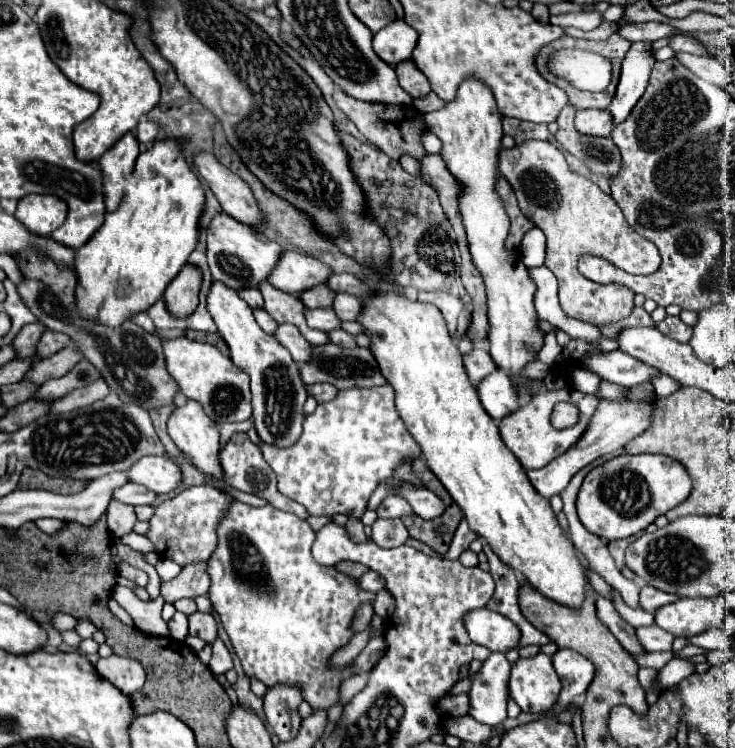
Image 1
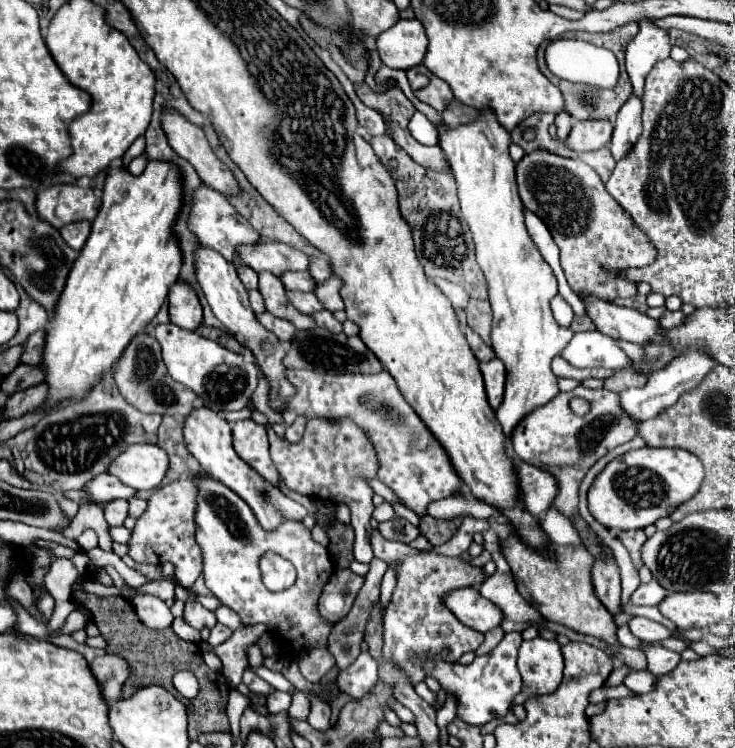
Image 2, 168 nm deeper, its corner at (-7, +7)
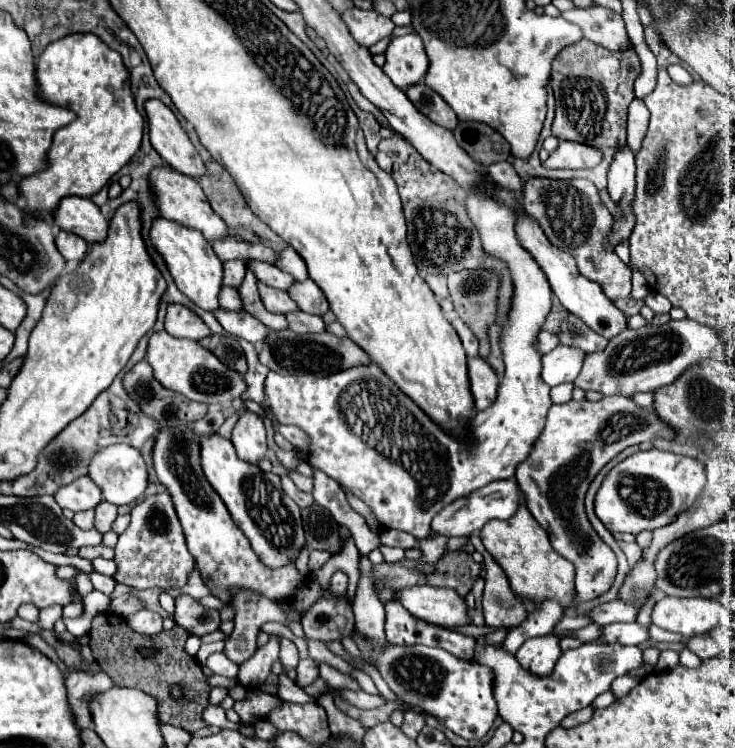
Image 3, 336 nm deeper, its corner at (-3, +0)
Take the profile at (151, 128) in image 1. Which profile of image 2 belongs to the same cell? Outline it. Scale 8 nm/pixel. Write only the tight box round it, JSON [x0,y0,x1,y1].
[122,135,145,169]

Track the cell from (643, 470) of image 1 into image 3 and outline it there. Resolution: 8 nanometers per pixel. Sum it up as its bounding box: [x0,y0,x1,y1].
[595,449,705,533]

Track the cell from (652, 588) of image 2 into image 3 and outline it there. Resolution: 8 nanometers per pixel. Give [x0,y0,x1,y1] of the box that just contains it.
[589,601,639,625]

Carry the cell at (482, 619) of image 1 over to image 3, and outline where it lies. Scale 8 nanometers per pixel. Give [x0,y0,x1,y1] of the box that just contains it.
[395,585,471,627]

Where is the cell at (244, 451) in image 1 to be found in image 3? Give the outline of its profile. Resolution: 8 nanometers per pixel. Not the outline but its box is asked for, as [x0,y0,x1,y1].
[231,411,267,465]

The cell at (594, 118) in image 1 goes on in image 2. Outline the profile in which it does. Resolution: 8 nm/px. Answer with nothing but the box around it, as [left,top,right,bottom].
[565,120,613,152]

